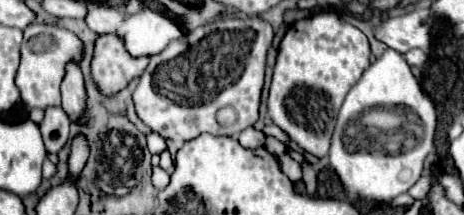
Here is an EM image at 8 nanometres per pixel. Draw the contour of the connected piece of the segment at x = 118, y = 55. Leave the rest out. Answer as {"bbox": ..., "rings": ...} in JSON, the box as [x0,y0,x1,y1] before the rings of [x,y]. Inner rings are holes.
{"bbox":[91,35,149,95],"rings":[[[101,35],[95,45],[91,73],[95,83],[99,83],[99,89],[109,95],[123,89],[135,75],[141,75],[147,63],[149,59],[131,59],[131,55],[123,51],[123,43],[119,43],[119,39]]]}

